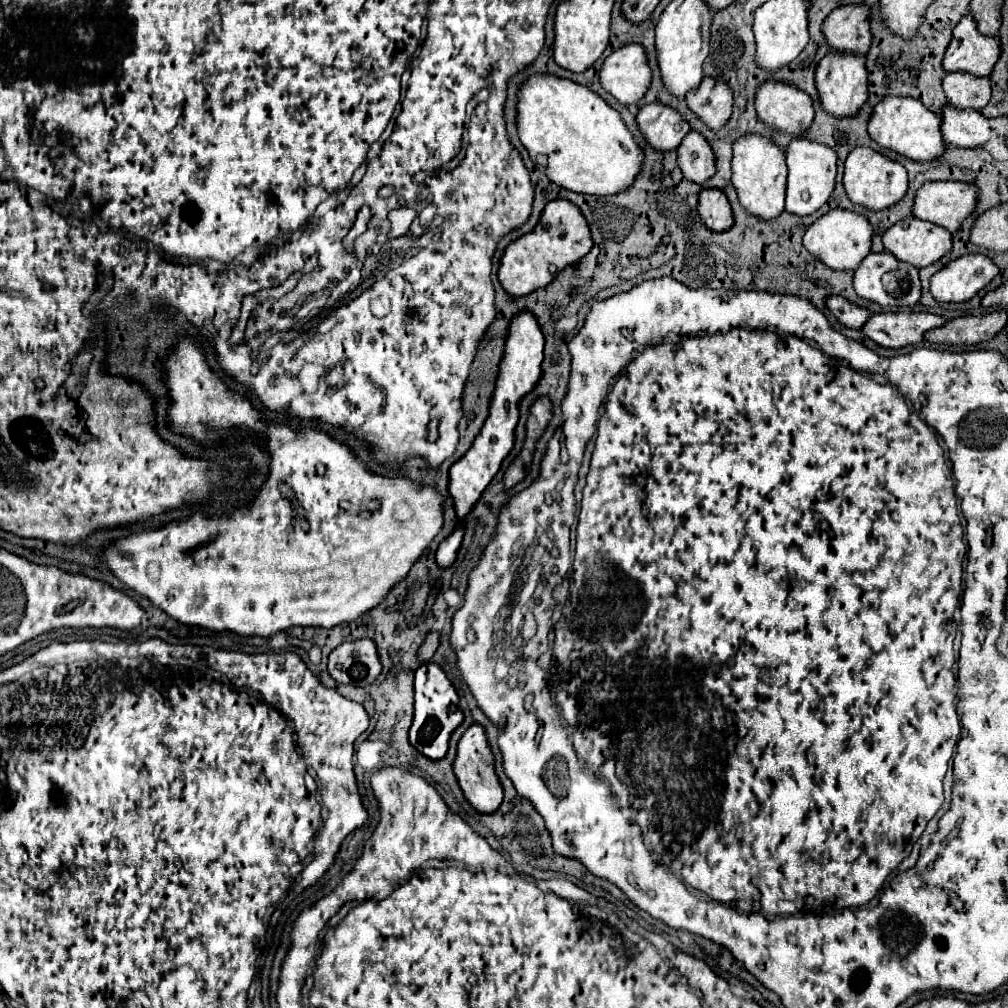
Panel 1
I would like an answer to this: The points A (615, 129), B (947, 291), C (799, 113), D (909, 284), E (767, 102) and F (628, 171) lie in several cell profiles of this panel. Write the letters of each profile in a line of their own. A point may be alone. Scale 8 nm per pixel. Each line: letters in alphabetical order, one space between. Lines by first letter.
A F
B
C E
D

